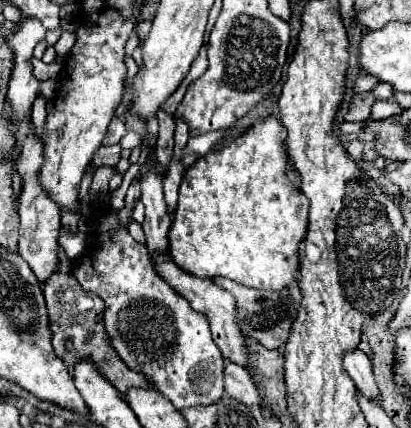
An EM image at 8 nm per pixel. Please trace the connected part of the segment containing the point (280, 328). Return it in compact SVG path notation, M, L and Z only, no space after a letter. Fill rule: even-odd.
M220 276L214 278L212 282L224 290L228 290L236 298L236 324L240 326L240 330L246 336L258 340L262 346L266 346L270 350L280 348L288 340L290 326L296 318L296 306L294 306L294 300L286 288L280 292L256 290L256 288L248 288L248 286L242 286L238 282L232 282L232 280L220 278Z

